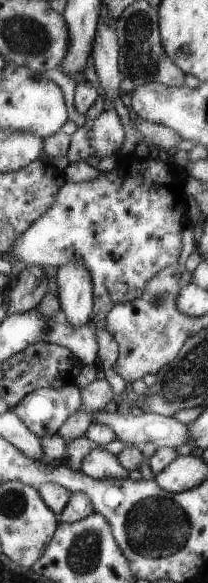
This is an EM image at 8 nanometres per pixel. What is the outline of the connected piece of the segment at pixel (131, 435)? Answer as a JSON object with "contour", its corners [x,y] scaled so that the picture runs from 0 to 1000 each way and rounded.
{"contour":[[[495,702],[452,710],[442,722],[534,732],[558,750],[606,763],[678,768],[702,760],[740,760],[760,770],[784,765],[837,768],[913,760],[904,729],[774,710],[702,708],[673,715],[639,710],[591,714]]]}

